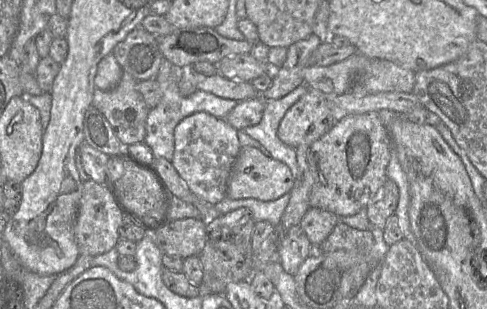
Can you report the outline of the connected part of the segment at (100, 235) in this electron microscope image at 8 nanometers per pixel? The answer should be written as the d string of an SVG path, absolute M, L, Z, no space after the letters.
M92 179L84 182L74 226L74 236L79 253L95 257L114 248L119 240L118 228L122 217L123 214L119 211L111 194L103 184Z

